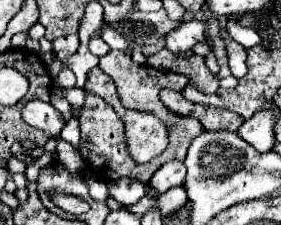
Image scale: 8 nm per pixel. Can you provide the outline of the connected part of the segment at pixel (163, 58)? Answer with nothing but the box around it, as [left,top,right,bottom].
[147,48,193,69]

